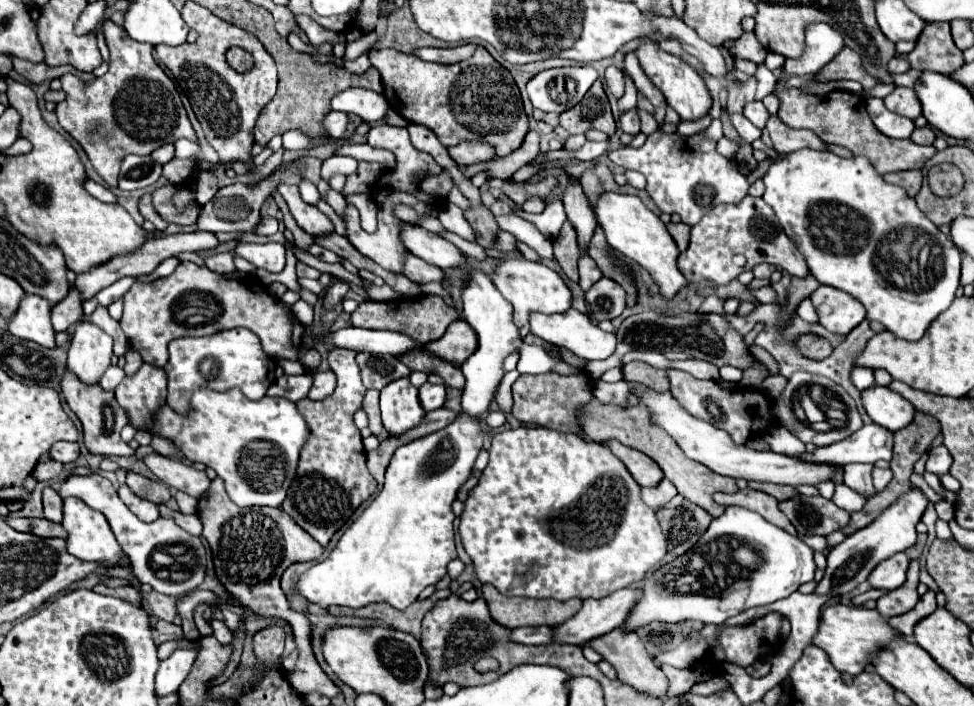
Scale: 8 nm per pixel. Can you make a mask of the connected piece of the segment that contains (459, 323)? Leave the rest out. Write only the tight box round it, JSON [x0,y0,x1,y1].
[425,319,477,365]

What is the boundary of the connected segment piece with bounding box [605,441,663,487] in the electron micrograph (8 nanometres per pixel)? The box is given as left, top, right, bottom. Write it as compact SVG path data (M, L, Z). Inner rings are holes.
M605 441L605 445L611 449L611 453L617 459L623 461L627 471L633 475L633 479L641 487L653 487L663 479L663 473L659 471L659 465L655 465L655 461L651 461L651 457L643 455L641 451L625 447L619 441Z

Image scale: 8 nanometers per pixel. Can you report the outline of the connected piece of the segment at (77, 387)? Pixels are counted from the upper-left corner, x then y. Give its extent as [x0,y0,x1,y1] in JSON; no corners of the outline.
[61,371,135,455]

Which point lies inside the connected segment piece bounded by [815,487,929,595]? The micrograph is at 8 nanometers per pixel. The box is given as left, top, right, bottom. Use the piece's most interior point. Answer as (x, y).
(850, 563)

